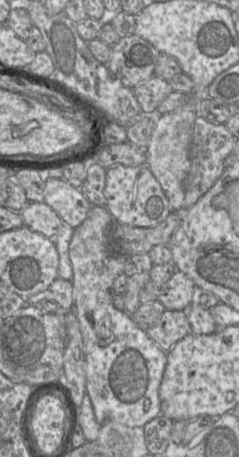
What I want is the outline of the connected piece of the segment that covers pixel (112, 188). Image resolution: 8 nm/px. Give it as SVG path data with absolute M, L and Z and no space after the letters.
M146 164L133 167L114 165L107 168L104 194L106 208L114 222L132 227L154 227L173 211L160 183Z

